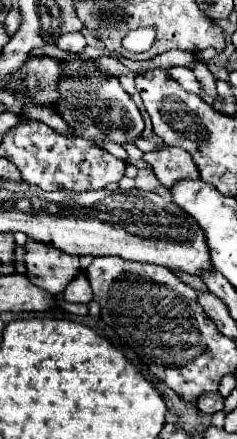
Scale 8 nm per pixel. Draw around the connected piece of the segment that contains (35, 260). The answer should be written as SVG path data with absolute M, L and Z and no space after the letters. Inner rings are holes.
M26 240L24 250L24 266L28 270L26 276L48 294L62 294L82 272L78 256L68 256L66 252L48 248L46 244L36 244L34 240Z

